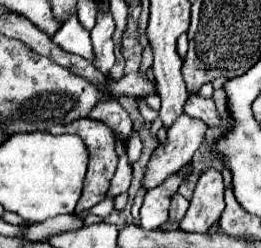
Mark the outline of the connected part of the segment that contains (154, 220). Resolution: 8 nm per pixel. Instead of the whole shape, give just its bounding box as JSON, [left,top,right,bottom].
[141,167,191,229]

